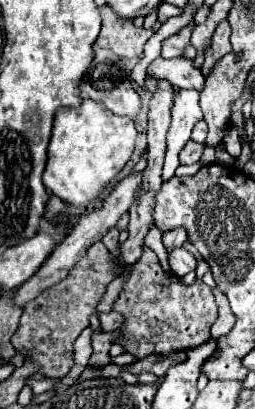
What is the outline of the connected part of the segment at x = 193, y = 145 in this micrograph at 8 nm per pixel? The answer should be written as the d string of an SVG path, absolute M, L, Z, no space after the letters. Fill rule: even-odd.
M190 140L182 148L182 152L180 152L180 162L182 164L194 164L194 162L198 162L200 156L202 156L202 152L204 152L204 148L206 148L206 144L198 144L198 142Z

